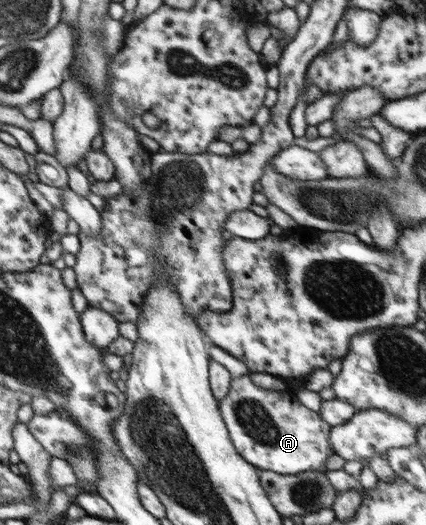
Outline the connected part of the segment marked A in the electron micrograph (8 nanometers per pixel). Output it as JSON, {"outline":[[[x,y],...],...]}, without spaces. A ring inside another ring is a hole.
{"outline":[[[248,374],[230,380],[228,393],[221,399],[221,414],[228,427],[229,437],[236,450],[250,465],[257,466],[258,471],[266,470],[282,475],[314,471],[325,473],[324,460],[330,455],[330,427],[315,411],[306,409],[297,399],[285,392],[276,393],[252,384]]]}

